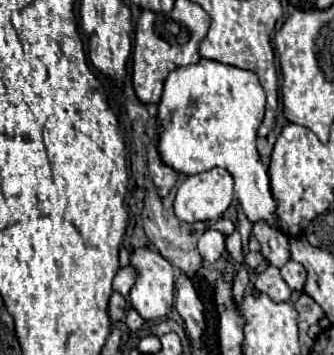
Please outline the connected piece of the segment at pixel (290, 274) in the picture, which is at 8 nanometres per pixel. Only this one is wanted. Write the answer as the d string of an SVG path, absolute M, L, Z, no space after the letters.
M289 259L289 261L281 267L281 277L285 279L285 283L287 283L291 289L301 291L303 285L305 285L305 277L307 277L307 273L305 273L305 269L303 269L301 263Z

